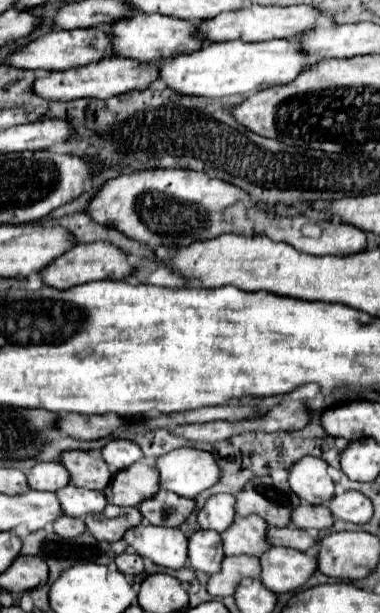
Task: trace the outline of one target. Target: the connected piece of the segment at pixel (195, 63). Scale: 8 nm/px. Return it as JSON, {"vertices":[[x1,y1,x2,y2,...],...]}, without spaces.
{"vertices":[[273,39,263,43,245,41,223,41,203,45,199,51,185,55,163,57,157,63,157,81,163,81,167,89,181,95,203,95,203,97,225,97,225,95,253,95,275,83,289,83,305,69,307,61,297,41]]}

